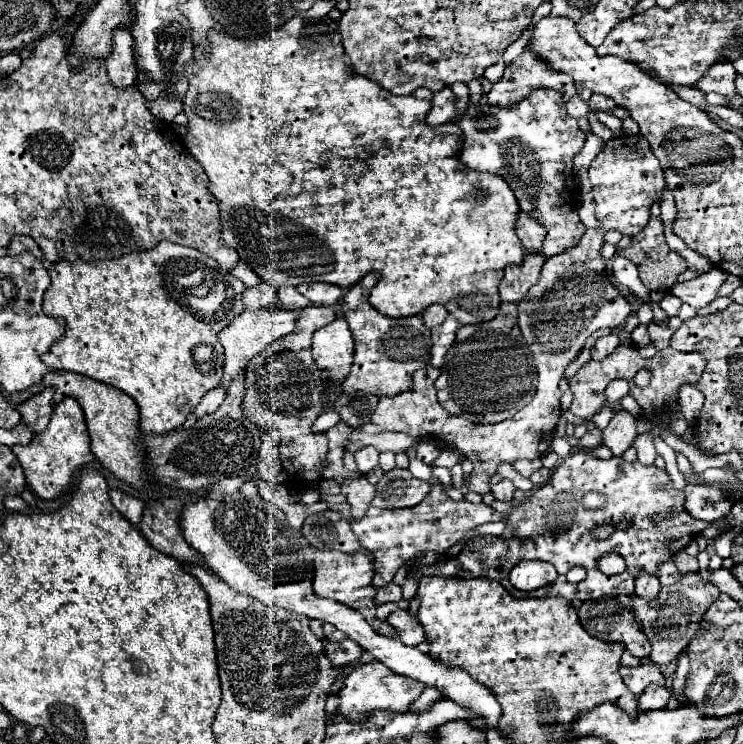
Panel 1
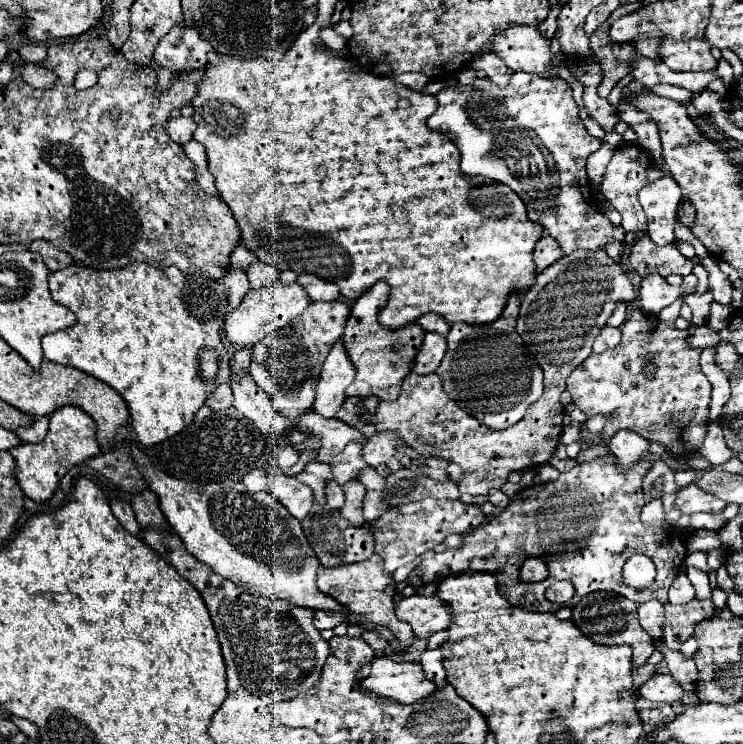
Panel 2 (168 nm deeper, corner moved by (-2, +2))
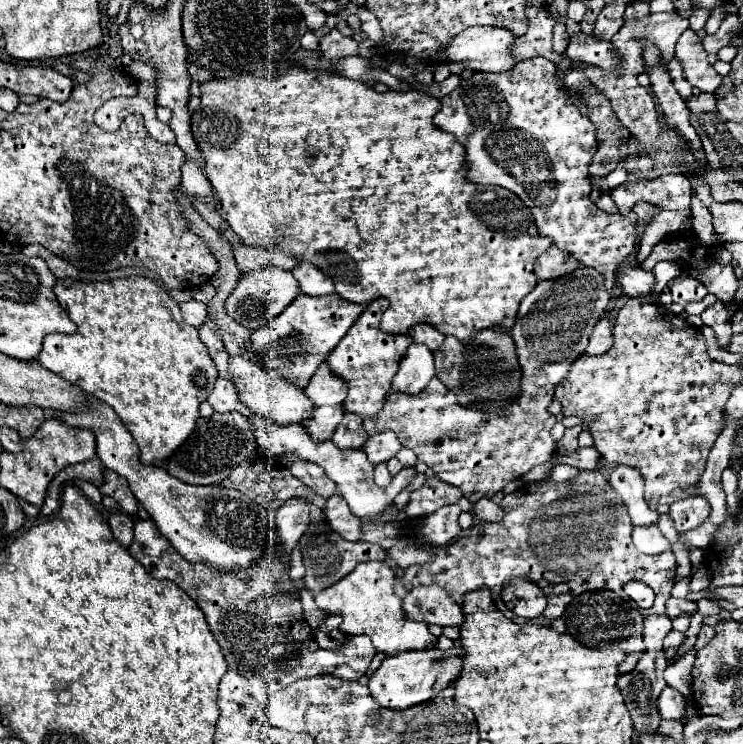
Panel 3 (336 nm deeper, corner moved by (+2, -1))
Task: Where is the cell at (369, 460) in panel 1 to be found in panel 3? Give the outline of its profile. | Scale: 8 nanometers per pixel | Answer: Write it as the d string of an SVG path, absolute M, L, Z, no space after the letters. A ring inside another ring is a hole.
M385 431L385 433L379 433L379 435L369 437L367 443L363 445L363 451L367 453L367 459L373 465L379 465L379 463L389 461L391 457L395 457L401 447L403 445L397 439L397 435L393 431Z

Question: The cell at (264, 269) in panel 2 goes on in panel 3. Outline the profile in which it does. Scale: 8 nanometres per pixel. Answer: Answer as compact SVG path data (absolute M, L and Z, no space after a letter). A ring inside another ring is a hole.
M241 245L241 247L233 249L233 253L235 253L235 261L237 261L237 267L241 269L241 273L251 273L253 269L261 269L271 263L271 253L261 247Z

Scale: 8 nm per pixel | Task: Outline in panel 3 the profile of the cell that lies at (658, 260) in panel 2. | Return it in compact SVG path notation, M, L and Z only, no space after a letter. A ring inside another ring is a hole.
M675 277L669 281L669 287L673 293L673 301L679 305L687 305L691 301L701 301L707 295L705 285L701 285L693 277Z

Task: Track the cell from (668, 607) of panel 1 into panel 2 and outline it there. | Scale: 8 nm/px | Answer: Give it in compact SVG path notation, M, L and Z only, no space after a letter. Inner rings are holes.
M691 600L685 606L665 604L665 626L663 626L665 644L671 650L679 650L681 644L693 636L695 626L711 616L713 616L711 600Z

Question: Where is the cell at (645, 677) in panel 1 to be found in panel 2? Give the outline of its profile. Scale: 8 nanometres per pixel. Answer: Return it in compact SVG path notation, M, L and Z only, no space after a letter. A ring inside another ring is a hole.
M657 674L657 678L651 678L645 684L645 690L641 690L641 696L647 700L653 700L653 702L673 704L673 702L681 700L683 688L671 674Z

